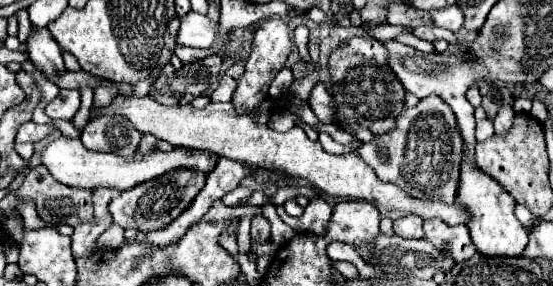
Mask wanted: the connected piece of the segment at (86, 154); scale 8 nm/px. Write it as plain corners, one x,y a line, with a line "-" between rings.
61,135
59,139
47,143
43,147
43,151
39,153
39,161
41,165
47,167
47,171
63,185
69,187
81,187
81,189
97,189
97,187
117,187
121,191
131,189
143,181
149,181
153,177
159,177
171,169
181,169
181,167
189,167
189,169
197,169
201,173
209,173
211,171
211,161
209,161
211,153
199,153
193,151
193,155
187,155
183,149
175,149
171,153
149,153
143,157
117,157
113,153
97,153
97,151
89,151
81,145
79,139
69,139
65,135

